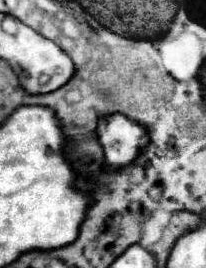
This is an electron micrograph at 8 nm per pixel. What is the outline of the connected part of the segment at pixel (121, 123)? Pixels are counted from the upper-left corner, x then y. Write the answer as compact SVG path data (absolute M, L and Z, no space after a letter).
M122 113L104 115L96 123L96 139L104 149L104 169L120 171L134 163L150 143L148 127Z

